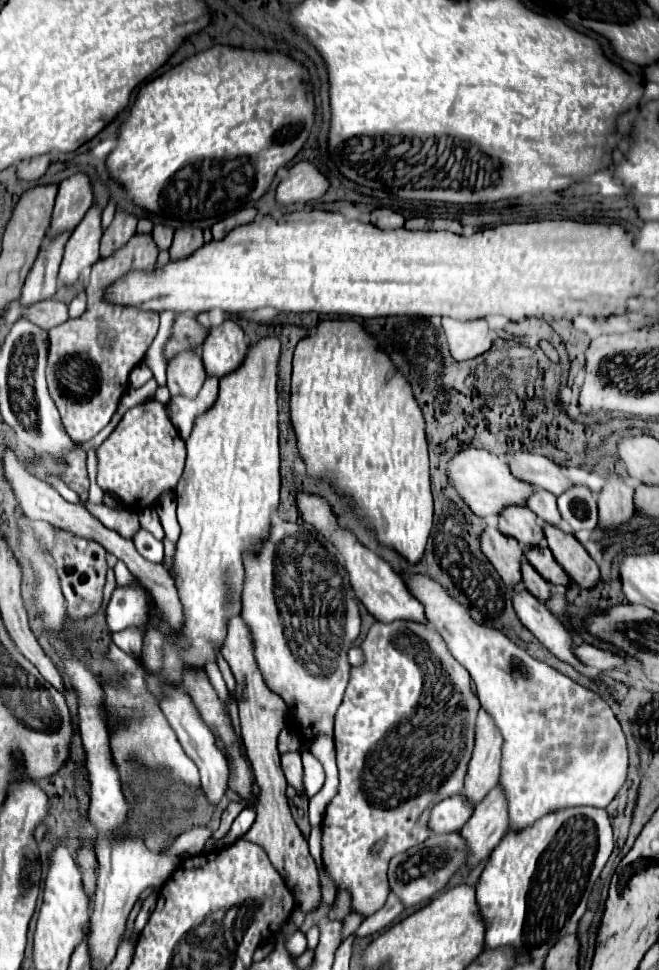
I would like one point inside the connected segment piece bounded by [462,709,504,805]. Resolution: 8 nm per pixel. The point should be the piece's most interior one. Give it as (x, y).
(484, 769)

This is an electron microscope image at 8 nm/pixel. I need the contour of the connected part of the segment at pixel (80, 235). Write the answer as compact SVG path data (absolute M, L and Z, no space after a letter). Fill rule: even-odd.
M92 205L66 243L64 259L60 265L60 279L66 285L72 285L80 277L82 269L98 261L100 237L102 237L102 209L100 205Z

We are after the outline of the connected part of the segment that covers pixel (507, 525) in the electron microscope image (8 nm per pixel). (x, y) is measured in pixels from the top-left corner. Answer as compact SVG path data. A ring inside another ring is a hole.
M510 507L500 515L498 529L514 537L524 549L536 547L544 543L544 531L542 531L542 521L528 509L528 507Z

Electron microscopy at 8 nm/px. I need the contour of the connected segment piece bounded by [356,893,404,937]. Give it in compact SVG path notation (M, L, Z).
M392 893L392 895L388 897L386 905L384 905L380 911L376 911L374 915L370 915L370 917L364 919L364 923L356 929L356 935L358 935L358 937L366 937L366 935L372 935L372 933L384 929L384 927L390 925L402 911L404 911L402 901Z

